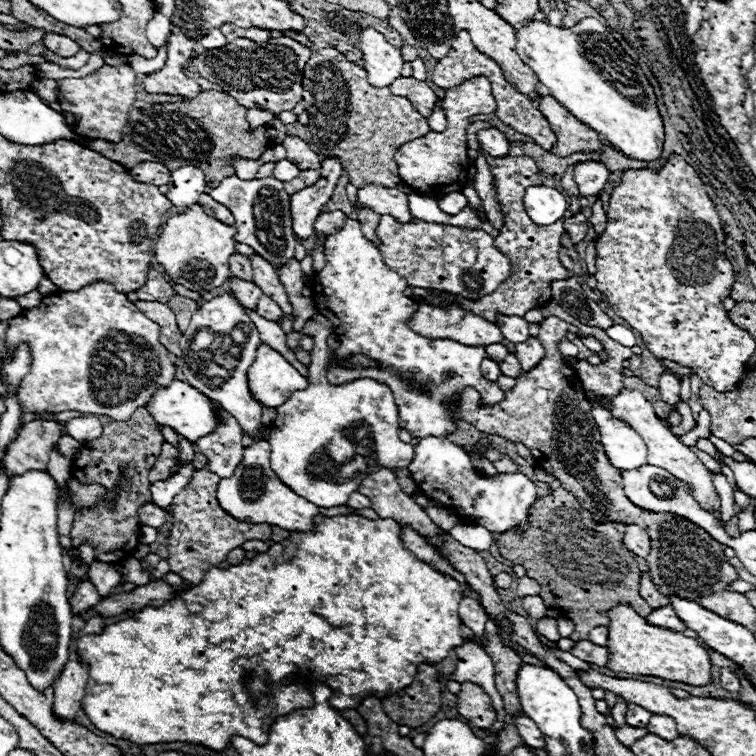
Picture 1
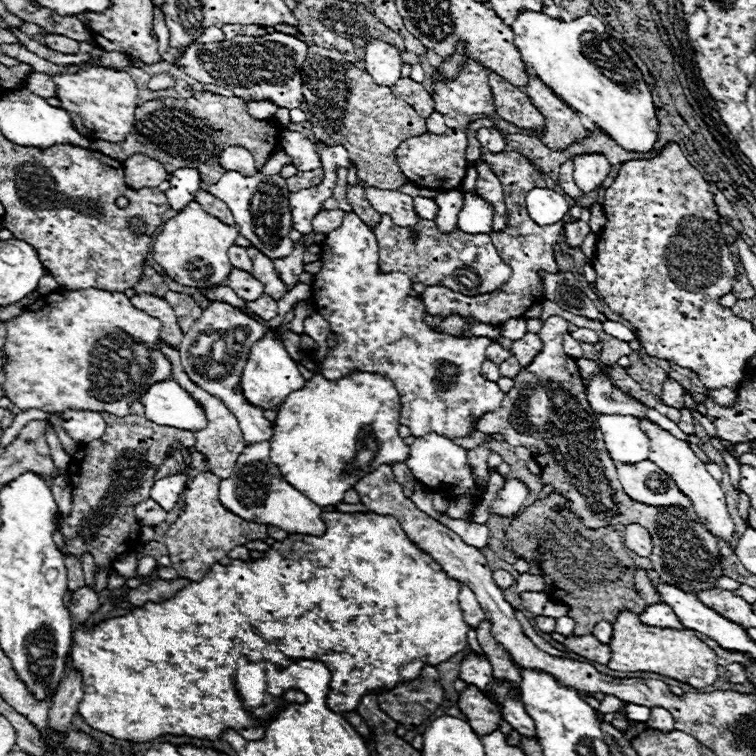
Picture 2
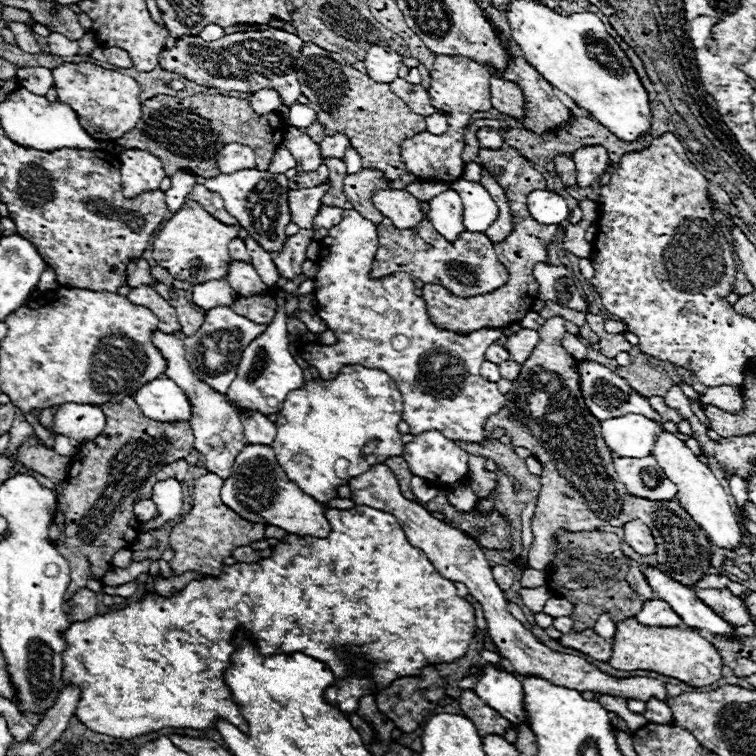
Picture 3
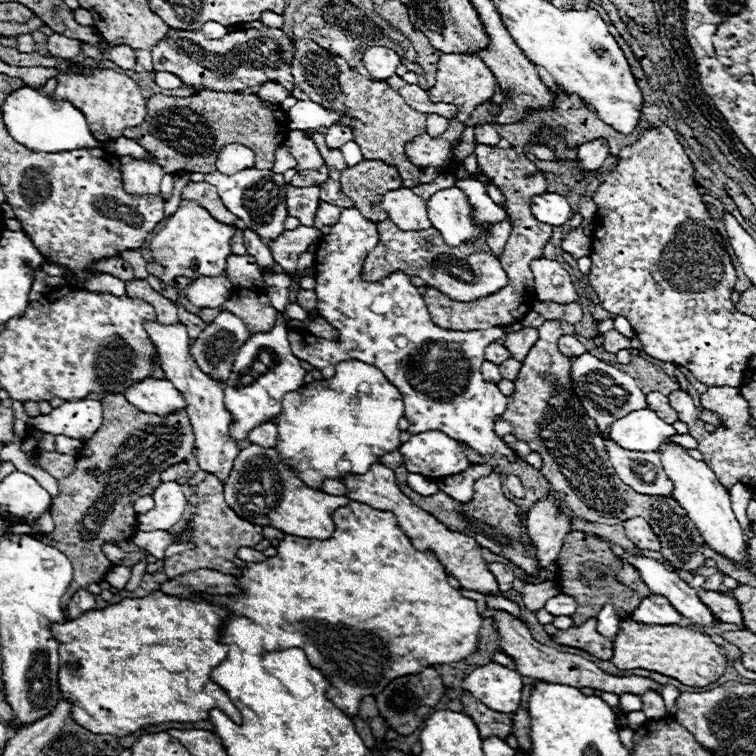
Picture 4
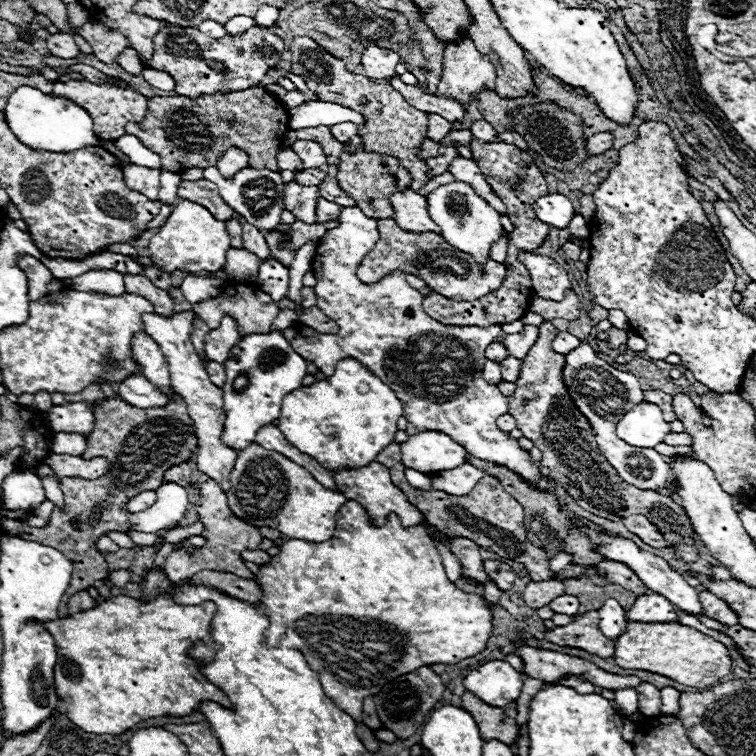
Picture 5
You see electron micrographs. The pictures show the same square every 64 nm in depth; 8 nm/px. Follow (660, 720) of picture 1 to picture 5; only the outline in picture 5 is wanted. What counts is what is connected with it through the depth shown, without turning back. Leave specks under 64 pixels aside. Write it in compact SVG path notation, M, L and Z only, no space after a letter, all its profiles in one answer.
M644 682L642 686L638 686L638 706L640 706L640 712L644 716L660 716L660 704L662 704L662 698L660 698L660 690L648 682Z

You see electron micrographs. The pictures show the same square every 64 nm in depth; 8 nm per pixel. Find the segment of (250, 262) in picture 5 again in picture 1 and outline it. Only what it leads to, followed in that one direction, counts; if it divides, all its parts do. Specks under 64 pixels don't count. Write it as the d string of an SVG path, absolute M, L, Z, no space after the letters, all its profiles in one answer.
M232 276L232 282L230 282L230 288L232 292L236 292L236 298L240 298L240 304L248 310L256 310L258 306L258 300L262 296L262 292L256 288L256 284L248 284L244 280L238 280Z

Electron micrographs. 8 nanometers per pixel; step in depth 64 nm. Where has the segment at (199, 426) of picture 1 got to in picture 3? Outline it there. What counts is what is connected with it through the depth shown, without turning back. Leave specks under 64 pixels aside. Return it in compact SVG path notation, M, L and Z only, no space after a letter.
M158 378L144 384L144 388L140 388L132 398L150 420L190 422L192 418L188 396L170 378Z

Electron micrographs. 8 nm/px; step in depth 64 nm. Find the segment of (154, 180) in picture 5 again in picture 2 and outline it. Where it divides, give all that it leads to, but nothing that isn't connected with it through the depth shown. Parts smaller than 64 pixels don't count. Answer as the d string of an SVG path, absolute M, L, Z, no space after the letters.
M134 154L124 162L124 176L132 188L144 188L144 186L154 188L160 186L164 180L168 180L170 174L158 160Z

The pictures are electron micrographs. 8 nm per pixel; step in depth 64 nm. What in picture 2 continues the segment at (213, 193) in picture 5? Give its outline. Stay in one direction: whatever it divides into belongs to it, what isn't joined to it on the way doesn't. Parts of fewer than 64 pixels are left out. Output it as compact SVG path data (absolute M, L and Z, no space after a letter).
M200 190L200 192L196 194L196 202L198 202L210 216L216 216L220 222L224 222L224 224L234 224L234 218L232 218L232 214L228 212L226 204L224 204L222 200L214 198L212 194L208 194L206 190Z

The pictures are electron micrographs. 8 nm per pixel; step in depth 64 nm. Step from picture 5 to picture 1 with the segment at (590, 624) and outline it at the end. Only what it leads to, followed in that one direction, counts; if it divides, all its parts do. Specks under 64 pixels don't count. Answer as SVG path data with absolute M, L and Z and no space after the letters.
M580 640L574 644L574 648L570 650L576 658L588 662L588 664L596 664L596 666L606 666L608 662L608 648L606 646L596 646L590 640Z

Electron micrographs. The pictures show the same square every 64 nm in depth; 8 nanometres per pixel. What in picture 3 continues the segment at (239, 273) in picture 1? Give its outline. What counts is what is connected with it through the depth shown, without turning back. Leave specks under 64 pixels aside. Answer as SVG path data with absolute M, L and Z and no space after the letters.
M238 238L238 240L232 240L230 244L230 256L232 260L238 260L238 262L246 262L250 264L250 256L248 256L248 250L244 246L244 242Z

